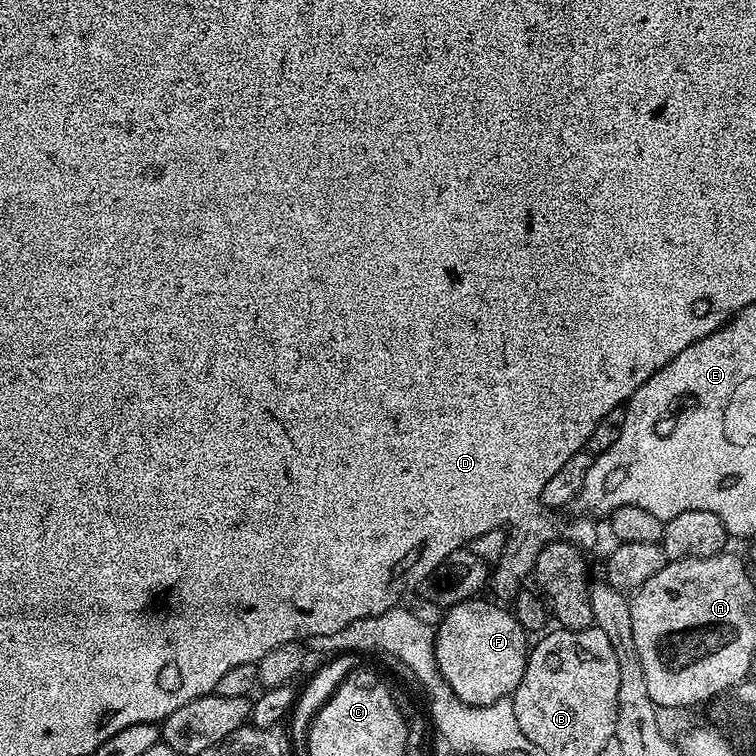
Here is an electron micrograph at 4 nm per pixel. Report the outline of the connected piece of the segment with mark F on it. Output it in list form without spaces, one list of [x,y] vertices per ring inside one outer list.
[[[473,598],[471,600],[463,600],[462,602],[458,602],[457,604],[453,604],[451,608],[449,608],[449,609],[447,609],[447,611],[445,611],[444,616],[440,620],[440,623],[435,625],[435,628],[434,628],[434,631],[436,633],[436,661],[438,662],[438,670],[440,671],[440,677],[442,677],[442,679],[444,679],[447,682],[447,684],[450,686],[450,690],[454,690],[454,694],[462,702],[466,702],[467,704],[473,704],[474,706],[478,706],[479,708],[487,708],[489,706],[499,705],[501,703],[501,701],[503,701],[503,700],[500,700],[503,698],[503,696],[504,696],[504,699],[511,697],[512,693],[515,692],[516,687],[522,682],[522,674],[526,670],[526,662],[528,661],[528,654],[530,651],[529,633],[525,632],[524,627],[522,627],[522,625],[520,625],[518,623],[518,621],[516,620],[515,614],[513,614],[512,611],[510,611],[507,607],[505,607],[505,605],[503,603],[494,602],[496,604],[491,604],[490,601],[484,600],[484,599],[485,598]]]

